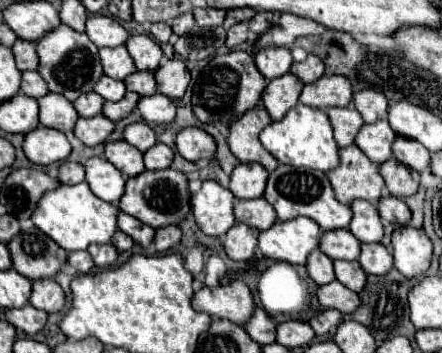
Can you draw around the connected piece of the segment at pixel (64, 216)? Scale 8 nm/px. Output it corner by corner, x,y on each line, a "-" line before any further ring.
79,182
75,186
59,186
43,194
43,200
39,200
35,214
31,214
31,220
39,230
43,230
43,234
47,234
67,252
73,252
73,250
87,250
89,244
109,242
117,230
117,212
119,208
101,202
101,198
97,198
89,190
87,182

